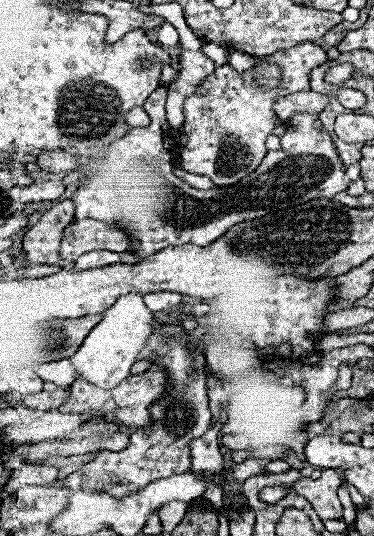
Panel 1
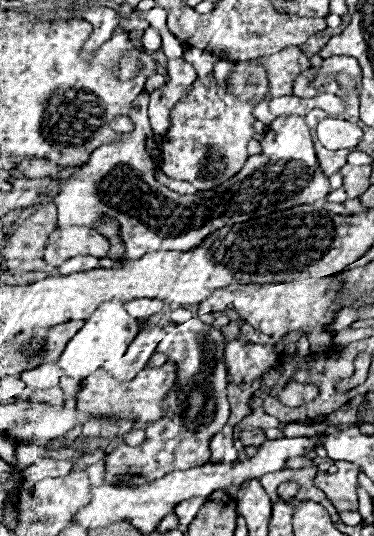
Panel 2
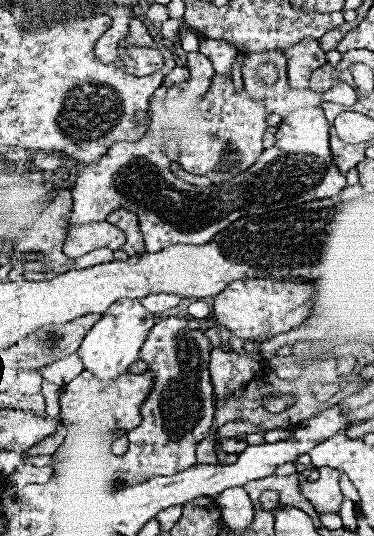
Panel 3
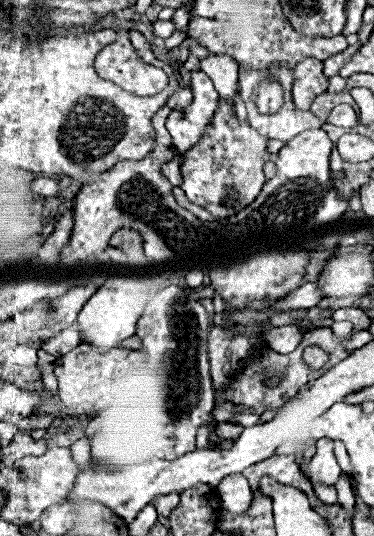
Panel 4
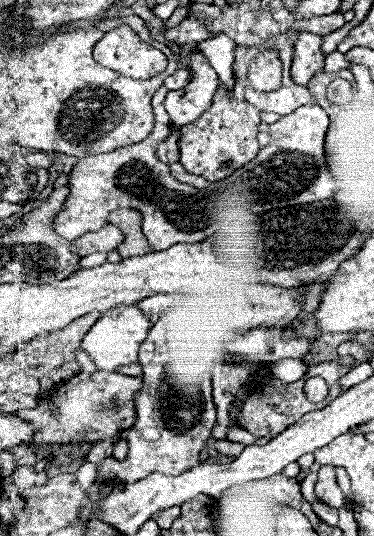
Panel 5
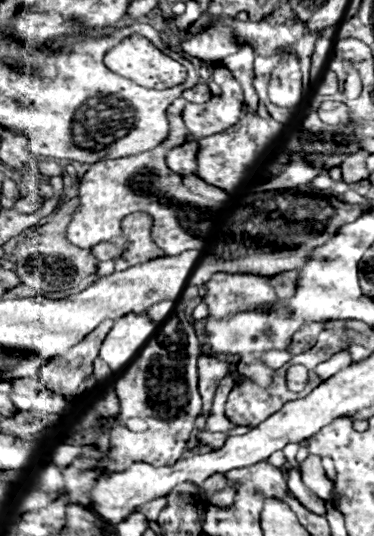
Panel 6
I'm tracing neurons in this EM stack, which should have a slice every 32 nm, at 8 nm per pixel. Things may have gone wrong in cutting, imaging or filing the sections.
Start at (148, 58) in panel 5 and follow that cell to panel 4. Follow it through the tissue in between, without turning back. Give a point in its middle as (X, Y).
(119, 63)

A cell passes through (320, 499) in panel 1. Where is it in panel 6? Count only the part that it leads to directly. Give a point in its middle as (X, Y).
(315, 478)

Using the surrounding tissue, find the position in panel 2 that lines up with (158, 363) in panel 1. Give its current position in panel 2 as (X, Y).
(175, 357)

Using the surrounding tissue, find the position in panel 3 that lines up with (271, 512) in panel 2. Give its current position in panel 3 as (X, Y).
(254, 518)

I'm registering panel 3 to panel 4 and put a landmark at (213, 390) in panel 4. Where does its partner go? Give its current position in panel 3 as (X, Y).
(215, 408)

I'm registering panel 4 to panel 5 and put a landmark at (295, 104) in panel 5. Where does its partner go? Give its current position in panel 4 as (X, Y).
(298, 128)

